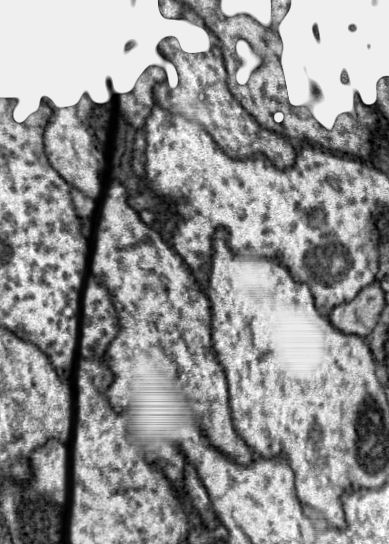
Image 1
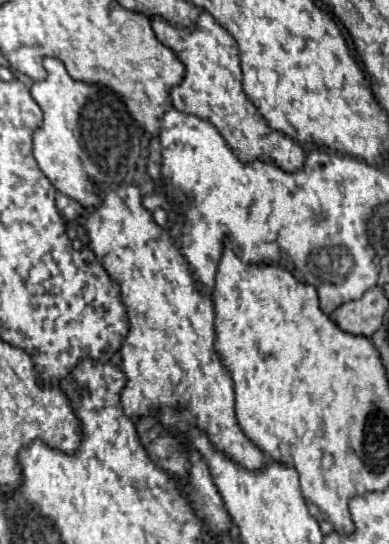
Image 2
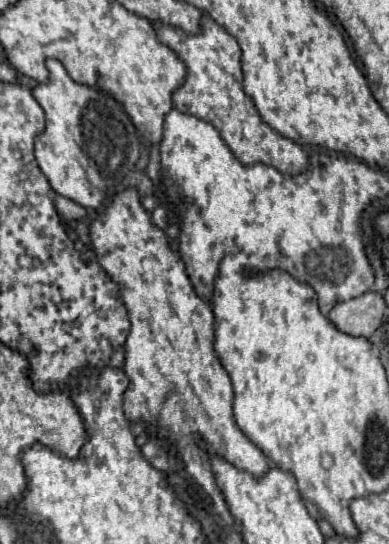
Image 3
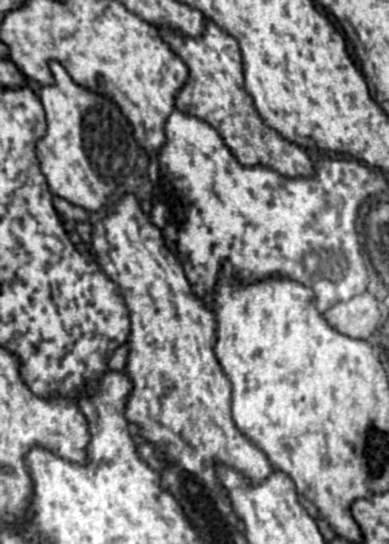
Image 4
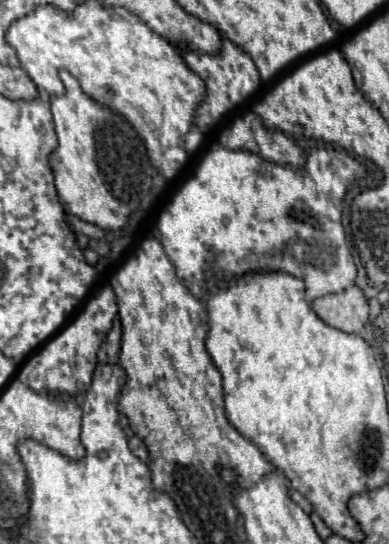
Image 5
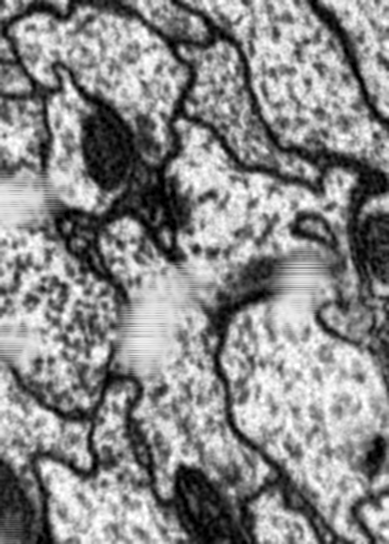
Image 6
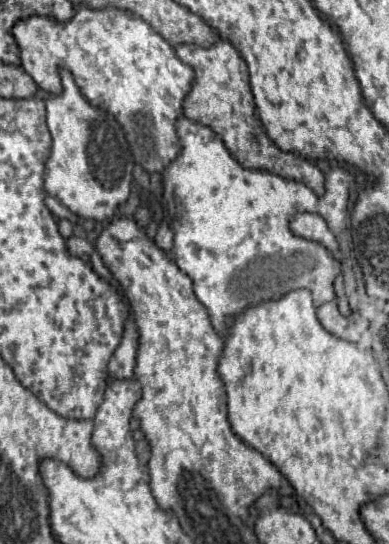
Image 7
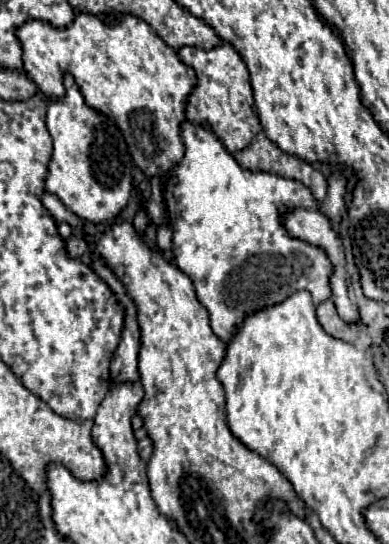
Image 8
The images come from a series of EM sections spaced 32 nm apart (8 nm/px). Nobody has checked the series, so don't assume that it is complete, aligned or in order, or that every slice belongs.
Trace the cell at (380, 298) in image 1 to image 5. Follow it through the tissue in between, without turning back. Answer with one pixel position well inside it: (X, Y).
(349, 312)

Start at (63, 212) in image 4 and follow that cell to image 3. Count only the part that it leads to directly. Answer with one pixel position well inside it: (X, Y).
(71, 211)

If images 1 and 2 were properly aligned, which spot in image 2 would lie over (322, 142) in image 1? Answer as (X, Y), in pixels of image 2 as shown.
(328, 142)

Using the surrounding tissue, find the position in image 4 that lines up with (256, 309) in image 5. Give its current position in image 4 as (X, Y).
(266, 319)

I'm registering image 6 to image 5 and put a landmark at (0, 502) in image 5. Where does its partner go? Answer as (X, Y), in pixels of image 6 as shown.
(10, 513)

